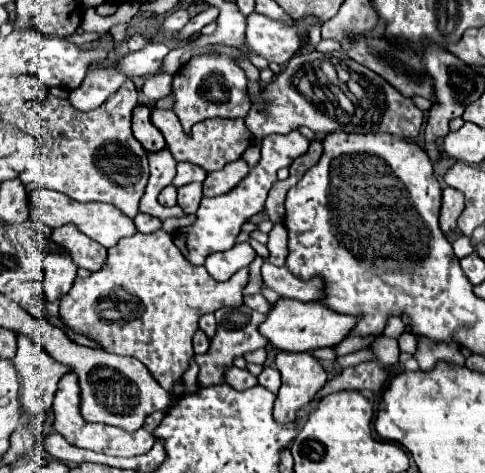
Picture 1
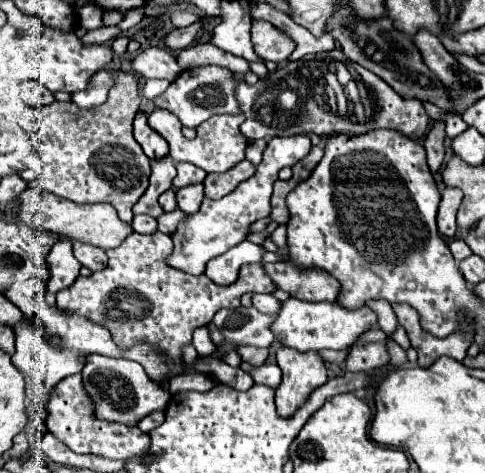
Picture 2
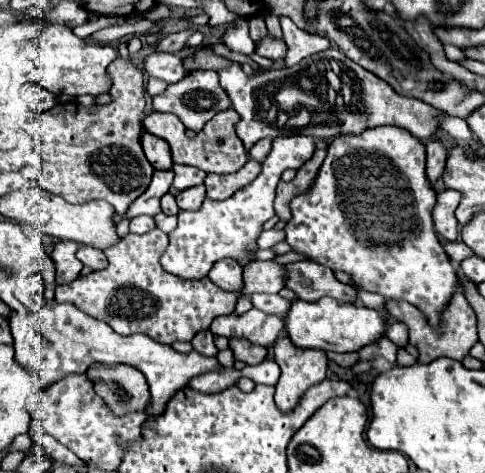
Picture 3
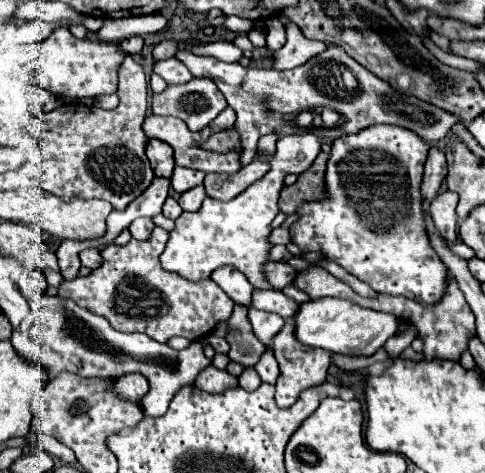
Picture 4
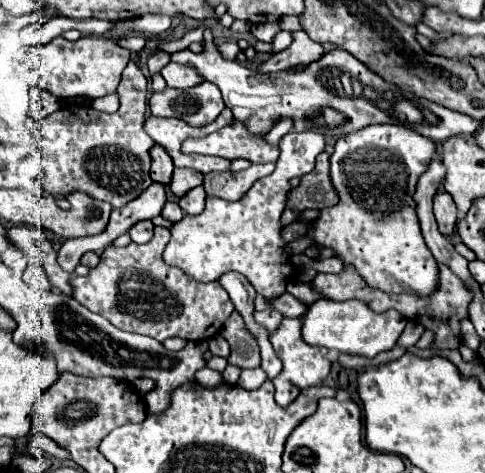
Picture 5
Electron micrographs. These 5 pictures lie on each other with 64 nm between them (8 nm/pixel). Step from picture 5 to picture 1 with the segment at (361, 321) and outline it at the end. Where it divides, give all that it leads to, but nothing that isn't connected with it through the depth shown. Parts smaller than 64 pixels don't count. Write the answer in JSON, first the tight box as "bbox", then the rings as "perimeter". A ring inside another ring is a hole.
{"bbox":[260,298,358,352],"perimeter":[[[282,298],[274,304],[272,312],[268,314],[266,322],[260,324],[260,332],[268,336],[268,342],[276,350],[286,350],[286,352],[312,352],[318,348],[334,348],[338,346],[356,326],[358,318],[334,312],[322,302],[298,302],[290,298]]]}

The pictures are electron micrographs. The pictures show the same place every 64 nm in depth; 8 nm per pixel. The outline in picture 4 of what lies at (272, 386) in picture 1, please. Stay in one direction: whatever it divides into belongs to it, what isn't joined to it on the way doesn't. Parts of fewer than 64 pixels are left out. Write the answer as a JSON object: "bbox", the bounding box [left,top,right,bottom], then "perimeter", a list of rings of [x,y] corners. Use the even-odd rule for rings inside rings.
{"bbox":[254,348,278,384],"perimeter":[[[266,348],[264,350],[264,354],[262,354],[262,358],[260,358],[260,362],[254,366],[256,368],[256,372],[260,374],[260,378],[262,378],[262,382],[268,382],[268,384],[276,384],[276,378],[278,378],[278,362],[276,362],[276,358],[274,358],[274,352],[270,350],[270,348]]]}

